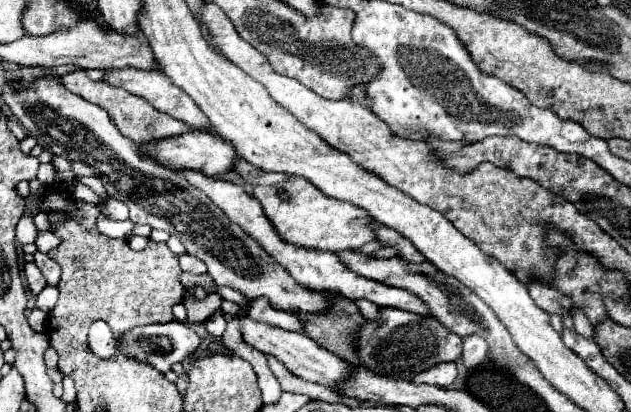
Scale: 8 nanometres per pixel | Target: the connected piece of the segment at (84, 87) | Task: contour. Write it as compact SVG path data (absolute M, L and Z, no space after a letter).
M78 69L76 73L70 73L66 77L62 77L62 85L72 91L74 95L78 97L84 97L86 101L94 103L94 105L100 105L102 109L108 111L108 115L112 117L112 121L118 125L118 129L132 141L136 143L142 143L142 141L154 141L154 139L160 139L160 137L174 137L178 133L190 133L190 131L202 131L202 129L194 129L192 125L186 125L184 121L178 121L158 109L154 109L148 101L144 101L142 97L138 95L132 95L120 87L110 87L102 81L92 81L84 75L82 69Z

